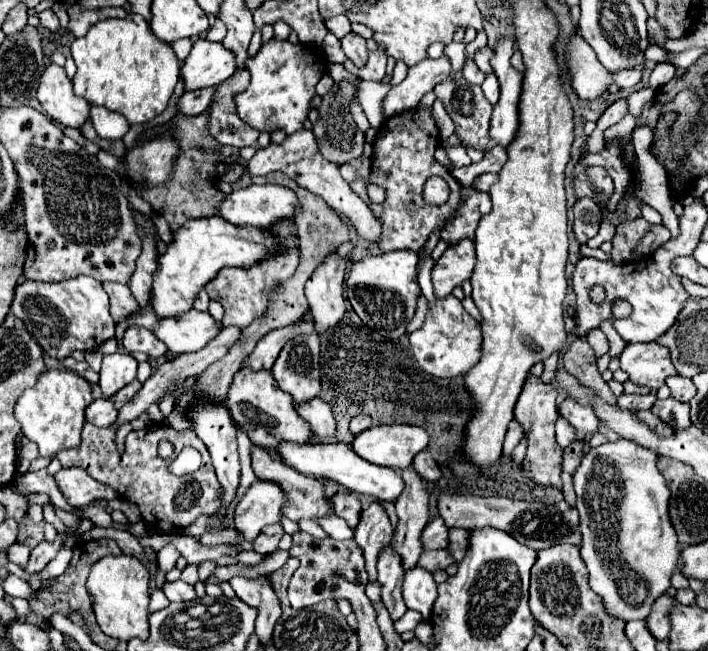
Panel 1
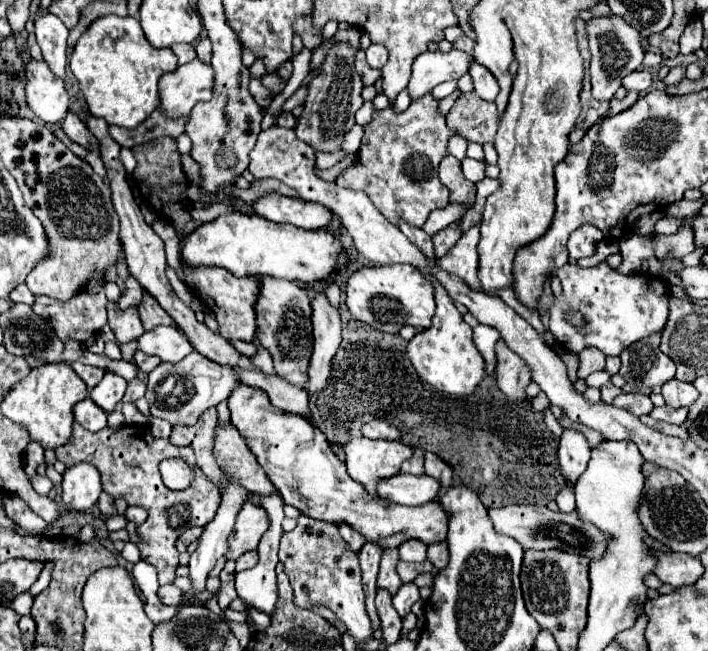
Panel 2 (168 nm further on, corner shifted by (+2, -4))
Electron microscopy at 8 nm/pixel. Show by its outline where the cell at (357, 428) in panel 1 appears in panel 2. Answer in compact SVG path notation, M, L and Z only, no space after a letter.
M379 419L363 425L361 433L363 433L363 437L369 437L369 439L387 439L387 441L401 441L401 437L403 437L397 427L385 423L385 421L379 421Z

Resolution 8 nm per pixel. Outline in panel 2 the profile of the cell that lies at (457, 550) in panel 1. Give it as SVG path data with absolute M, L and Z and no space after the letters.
M433 543L427 547L427 559L433 563L435 569L445 569L449 563L449 553L447 553L447 543Z

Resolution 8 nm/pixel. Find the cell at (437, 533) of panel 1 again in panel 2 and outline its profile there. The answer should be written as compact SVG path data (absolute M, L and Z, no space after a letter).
M407 541L399 547L399 559L403 561L425 561L427 559L427 547L421 541Z

